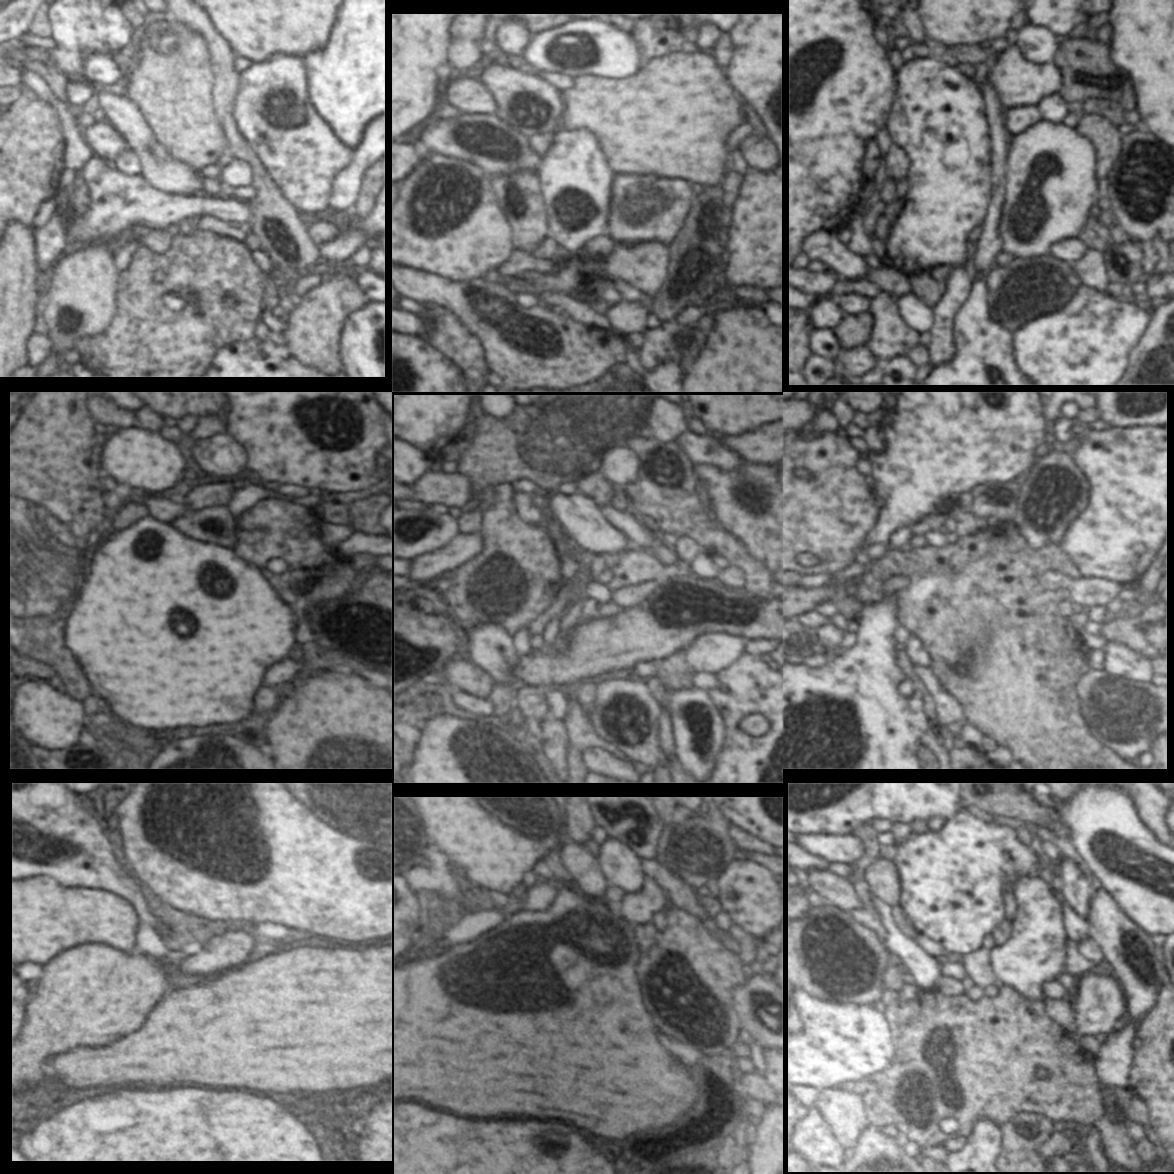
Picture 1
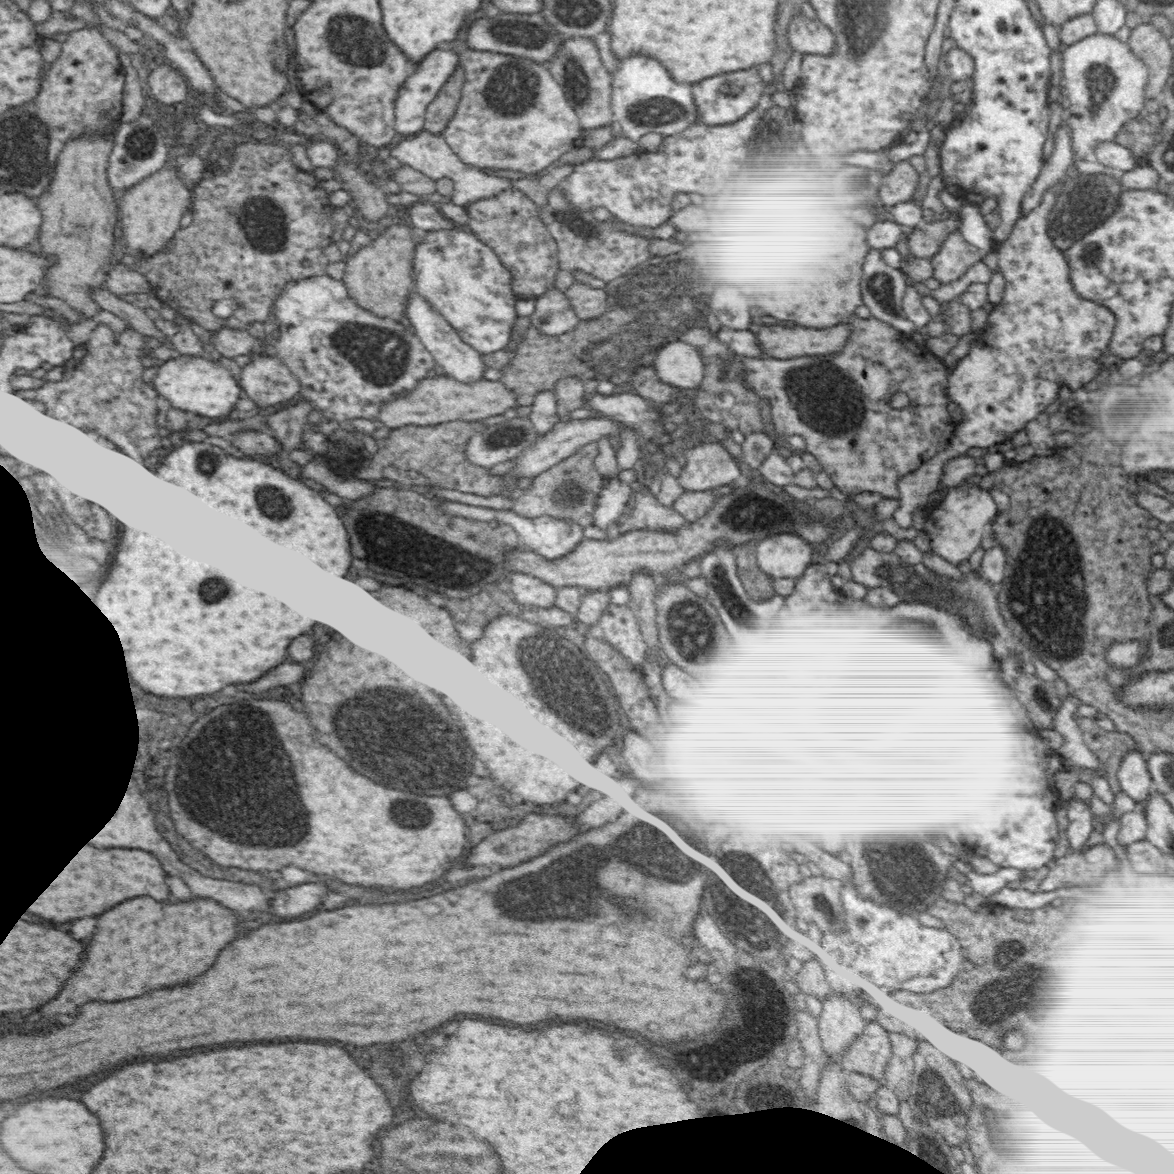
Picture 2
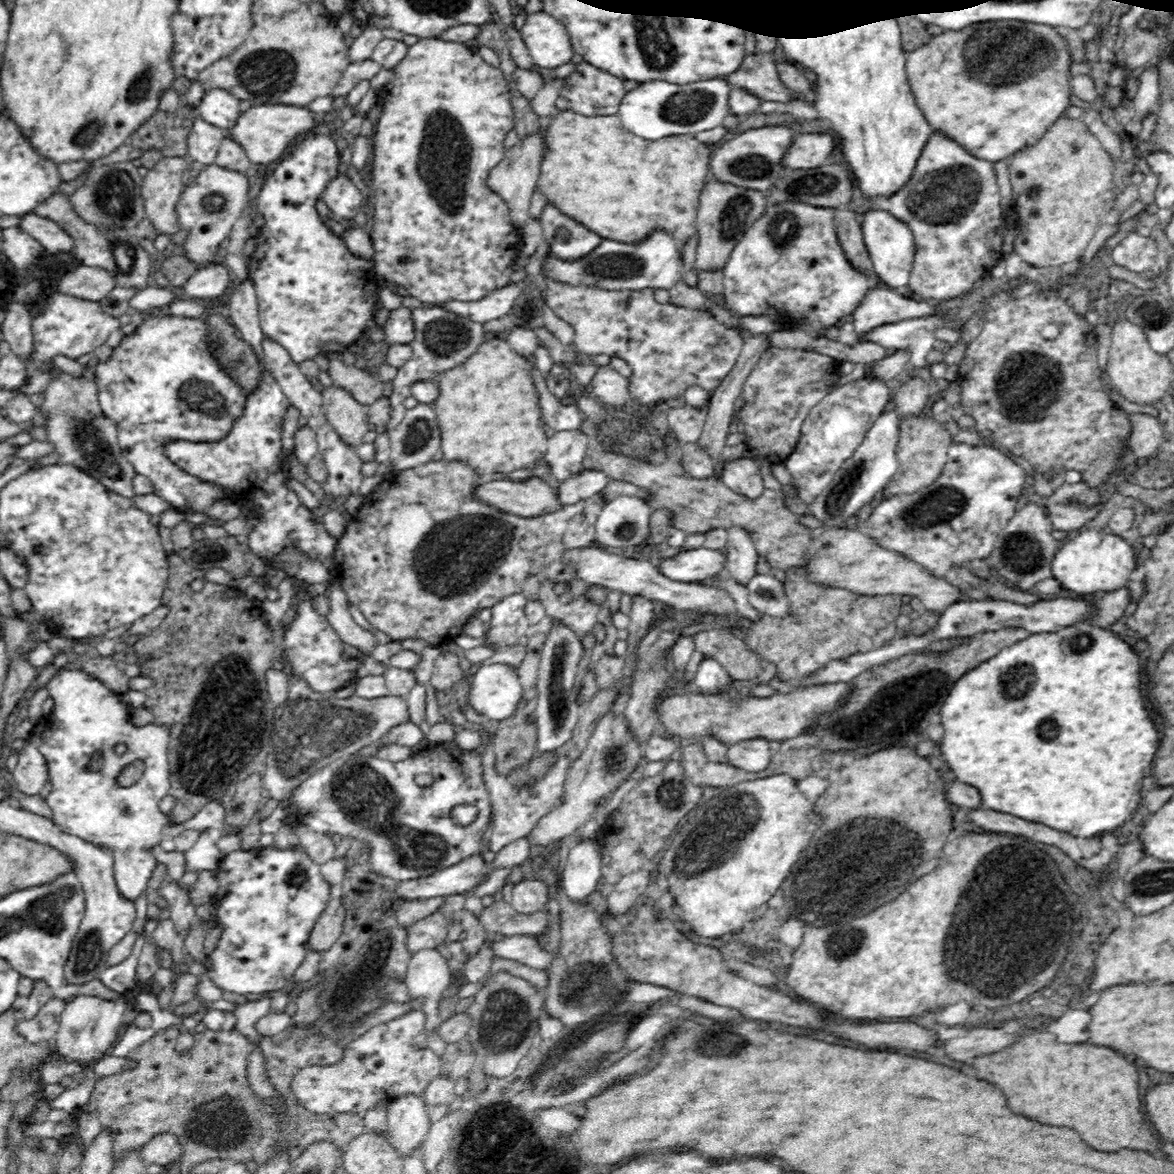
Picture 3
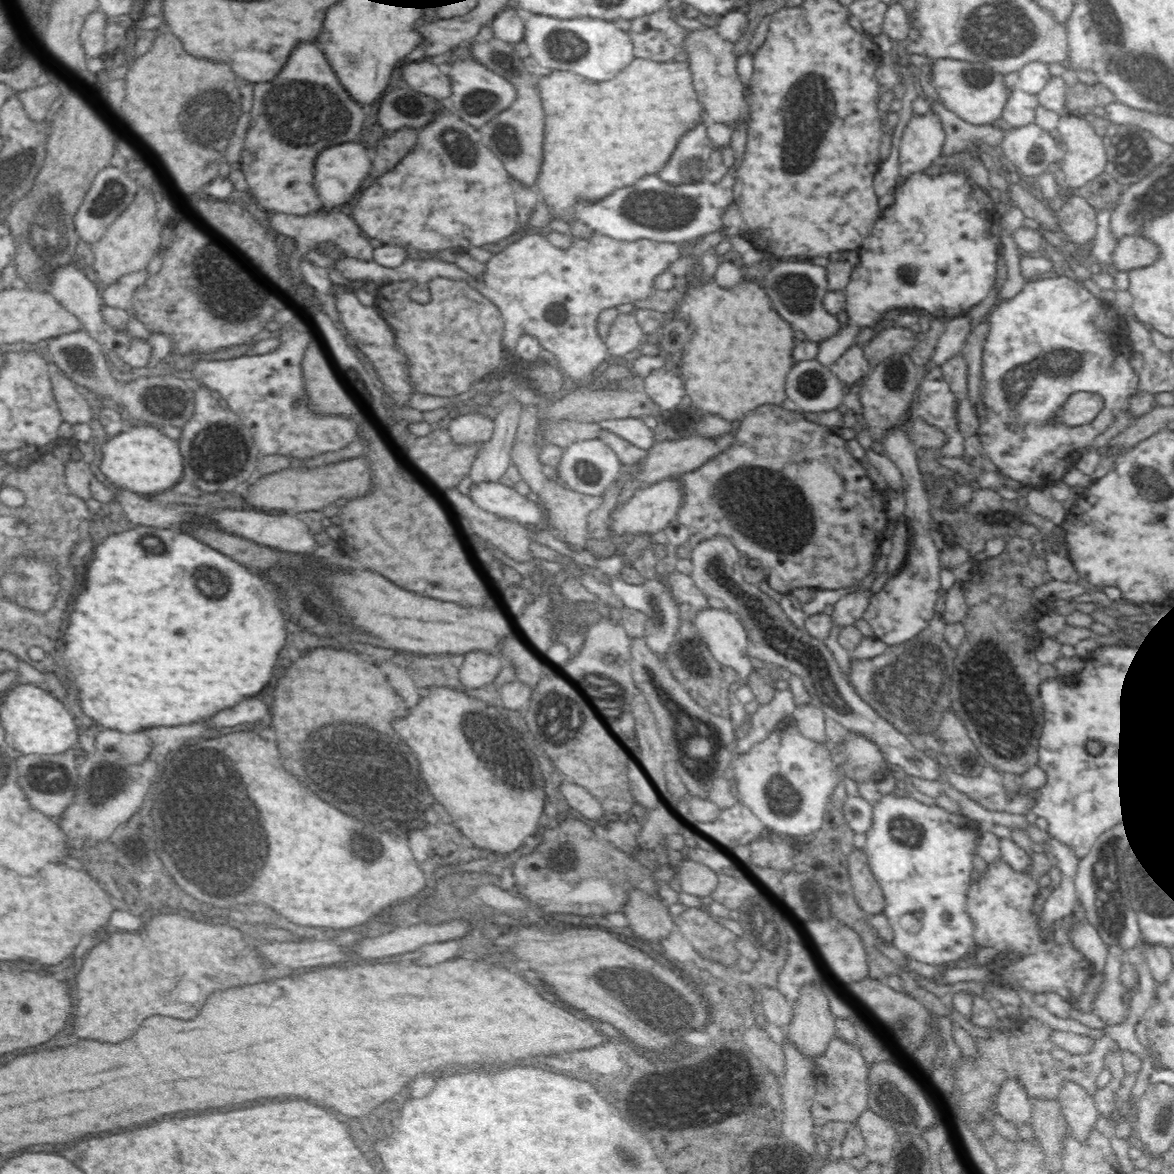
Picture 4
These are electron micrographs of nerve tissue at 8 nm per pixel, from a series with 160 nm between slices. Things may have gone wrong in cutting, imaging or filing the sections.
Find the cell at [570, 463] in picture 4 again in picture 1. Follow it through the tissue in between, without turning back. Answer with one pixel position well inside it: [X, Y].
[621, 466]

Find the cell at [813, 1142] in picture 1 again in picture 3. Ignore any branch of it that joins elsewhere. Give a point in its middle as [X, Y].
[377, 1168]

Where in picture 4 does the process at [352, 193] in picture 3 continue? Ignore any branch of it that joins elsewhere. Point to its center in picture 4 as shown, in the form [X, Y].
[922, 140]

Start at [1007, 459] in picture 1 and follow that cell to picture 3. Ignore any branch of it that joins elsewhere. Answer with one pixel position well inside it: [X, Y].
[247, 461]

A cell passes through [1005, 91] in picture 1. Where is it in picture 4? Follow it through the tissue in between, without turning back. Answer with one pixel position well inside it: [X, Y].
[969, 89]

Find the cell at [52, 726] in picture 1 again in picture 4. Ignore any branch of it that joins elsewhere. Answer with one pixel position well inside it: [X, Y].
[36, 723]

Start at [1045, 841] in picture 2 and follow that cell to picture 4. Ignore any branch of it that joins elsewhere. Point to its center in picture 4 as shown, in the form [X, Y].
[924, 865]

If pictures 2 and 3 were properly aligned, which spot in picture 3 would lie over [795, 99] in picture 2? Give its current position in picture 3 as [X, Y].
[513, 248]

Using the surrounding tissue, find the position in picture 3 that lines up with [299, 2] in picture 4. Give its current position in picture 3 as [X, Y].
[949, 78]

